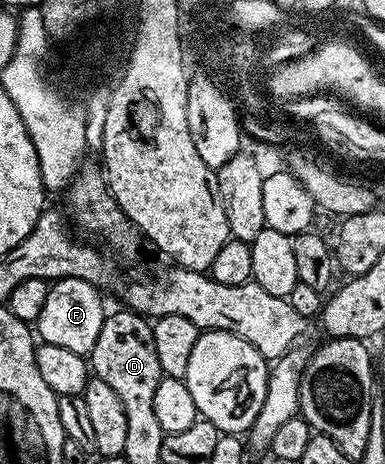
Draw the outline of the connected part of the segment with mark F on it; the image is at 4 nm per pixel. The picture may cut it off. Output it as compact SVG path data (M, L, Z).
M57 279L48 286L45 306L33 324L38 338L49 345L61 345L84 357L90 356L97 345L97 333L105 318L100 288L84 279Z

